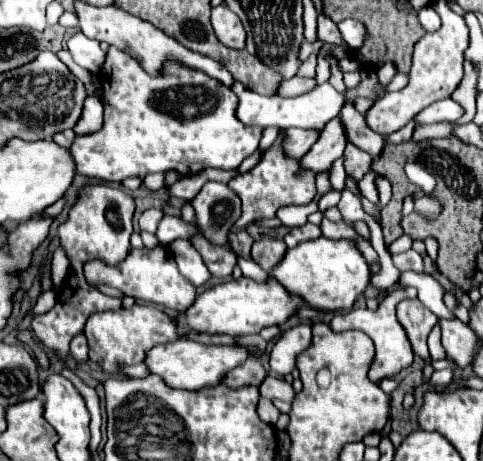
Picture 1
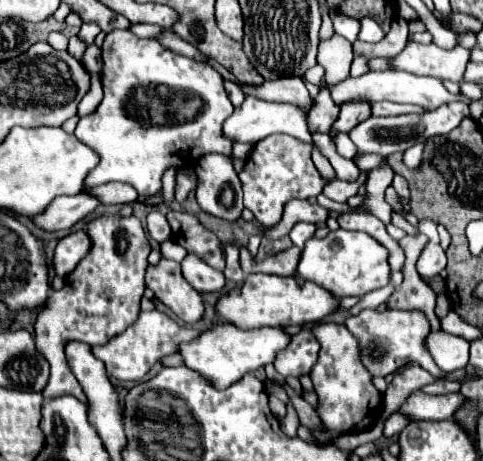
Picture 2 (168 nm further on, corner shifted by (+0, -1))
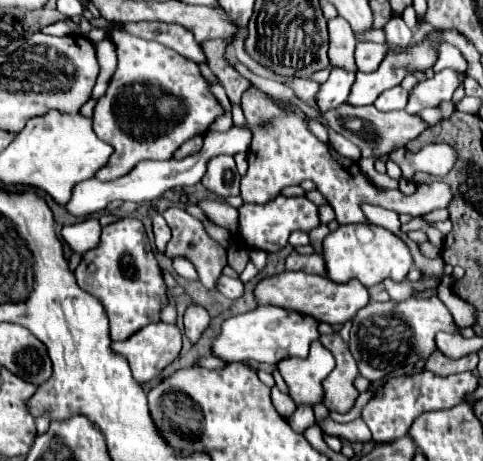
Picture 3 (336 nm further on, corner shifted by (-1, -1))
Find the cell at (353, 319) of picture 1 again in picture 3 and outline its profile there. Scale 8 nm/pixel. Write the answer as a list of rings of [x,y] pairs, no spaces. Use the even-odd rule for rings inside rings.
[[[434,295],[426,299],[408,299],[402,303],[368,303],[352,319],[350,331],[350,353],[358,363],[358,371],[368,381],[386,379],[390,373],[402,369],[412,357],[428,359],[436,349],[436,333],[460,333],[448,307]]]

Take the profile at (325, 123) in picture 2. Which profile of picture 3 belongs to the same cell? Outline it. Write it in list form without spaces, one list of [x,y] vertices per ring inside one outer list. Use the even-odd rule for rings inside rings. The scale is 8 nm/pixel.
[[[334,67],[330,73],[330,79],[326,83],[322,83],[322,87],[320,87],[320,93],[316,97],[318,107],[322,111],[328,111],[328,109],[334,109],[336,105],[342,105],[348,99],[354,75],[356,75],[354,71]]]

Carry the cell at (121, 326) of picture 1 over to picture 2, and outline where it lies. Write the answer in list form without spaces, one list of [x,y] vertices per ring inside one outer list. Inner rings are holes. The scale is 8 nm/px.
[[[145,311],[145,313],[139,313],[135,325],[129,325],[123,333],[115,335],[107,345],[91,347],[91,351],[99,361],[105,363],[105,369],[111,377],[121,381],[139,381],[161,357],[175,353],[181,341],[191,341],[199,333],[201,333],[199,329],[183,327],[161,311]]]

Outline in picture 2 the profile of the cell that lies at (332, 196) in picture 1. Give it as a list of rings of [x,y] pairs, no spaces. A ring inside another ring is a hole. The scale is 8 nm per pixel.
[[[335,179],[335,181],[331,181],[331,183],[325,185],[323,193],[325,193],[329,199],[337,201],[337,203],[347,203],[349,197],[357,195],[357,189],[359,189],[361,185],[363,185],[363,183],[359,183],[359,181],[357,181],[357,183],[347,183],[347,181]]]

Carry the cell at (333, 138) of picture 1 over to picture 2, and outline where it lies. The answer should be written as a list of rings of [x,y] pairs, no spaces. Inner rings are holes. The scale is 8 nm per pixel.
[[[357,101],[357,103],[345,103],[341,107],[341,113],[335,121],[335,125],[331,127],[331,139],[335,139],[337,133],[349,133],[355,125],[359,125],[359,121],[365,121],[369,117],[369,103],[365,101]]]

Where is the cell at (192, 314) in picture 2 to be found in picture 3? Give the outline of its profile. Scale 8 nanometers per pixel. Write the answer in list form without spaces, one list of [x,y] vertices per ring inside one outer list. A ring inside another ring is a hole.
[[[190,305],[188,311],[186,311],[184,321],[186,321],[184,333],[186,333],[186,337],[190,339],[190,343],[194,345],[194,343],[200,339],[200,335],[208,329],[208,325],[210,325],[210,315],[208,315],[208,311],[202,309],[200,305]]]

